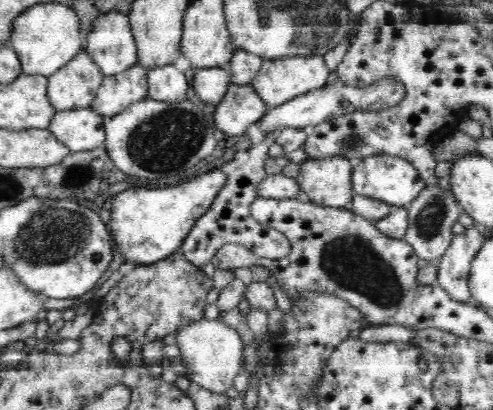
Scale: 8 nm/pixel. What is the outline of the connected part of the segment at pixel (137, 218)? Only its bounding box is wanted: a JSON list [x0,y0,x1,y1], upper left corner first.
[109,170,226,265]

